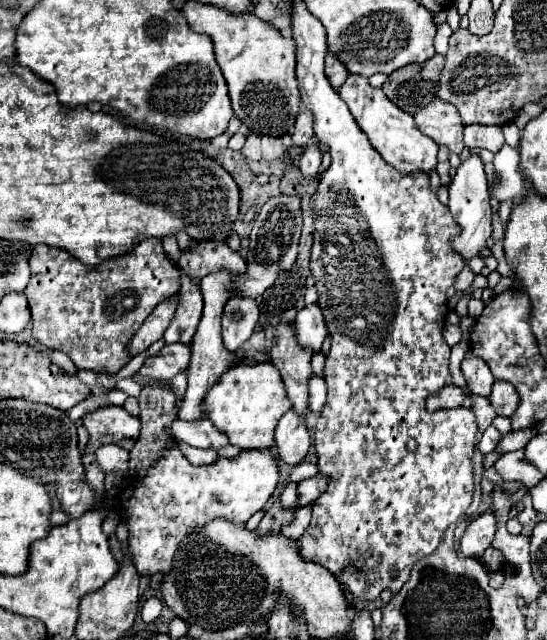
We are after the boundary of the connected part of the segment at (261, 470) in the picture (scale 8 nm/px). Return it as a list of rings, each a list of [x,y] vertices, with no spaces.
[[[170,448],[162,454],[162,458],[148,470],[146,478],[132,480],[126,490],[122,490],[122,510],[128,514],[128,544],[132,552],[132,560],[142,576],[164,574],[170,570],[170,562],[186,538],[188,530],[196,526],[204,526],[214,518],[226,518],[230,522],[246,522],[264,508],[268,498],[274,494],[278,484],[278,462],[270,450],[244,450],[234,460],[218,458],[214,466],[190,466],[178,448]]]

